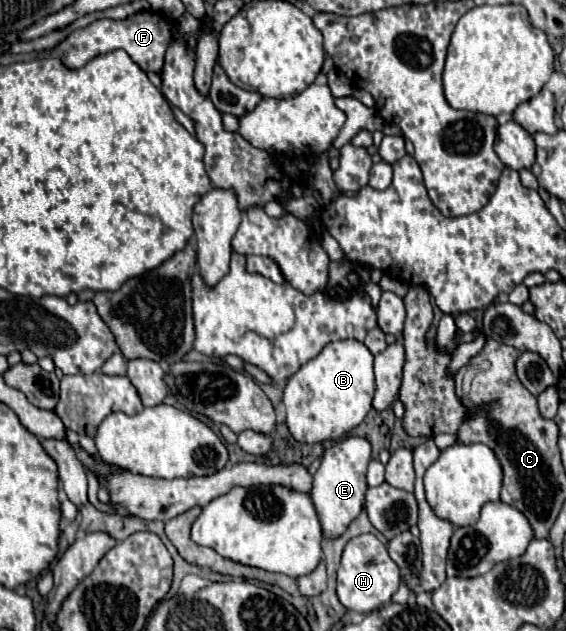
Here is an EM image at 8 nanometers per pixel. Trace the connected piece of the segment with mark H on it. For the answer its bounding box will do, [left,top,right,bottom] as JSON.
[338,535,400,613]

